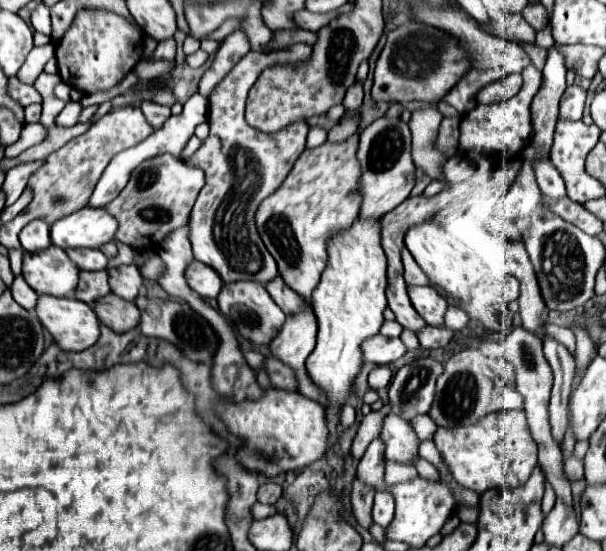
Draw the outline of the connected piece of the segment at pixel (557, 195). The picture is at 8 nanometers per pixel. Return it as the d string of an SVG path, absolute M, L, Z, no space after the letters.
M550 160L536 164L536 182L542 190L542 194L550 200L560 200L566 196L566 186L562 176L550 166Z

